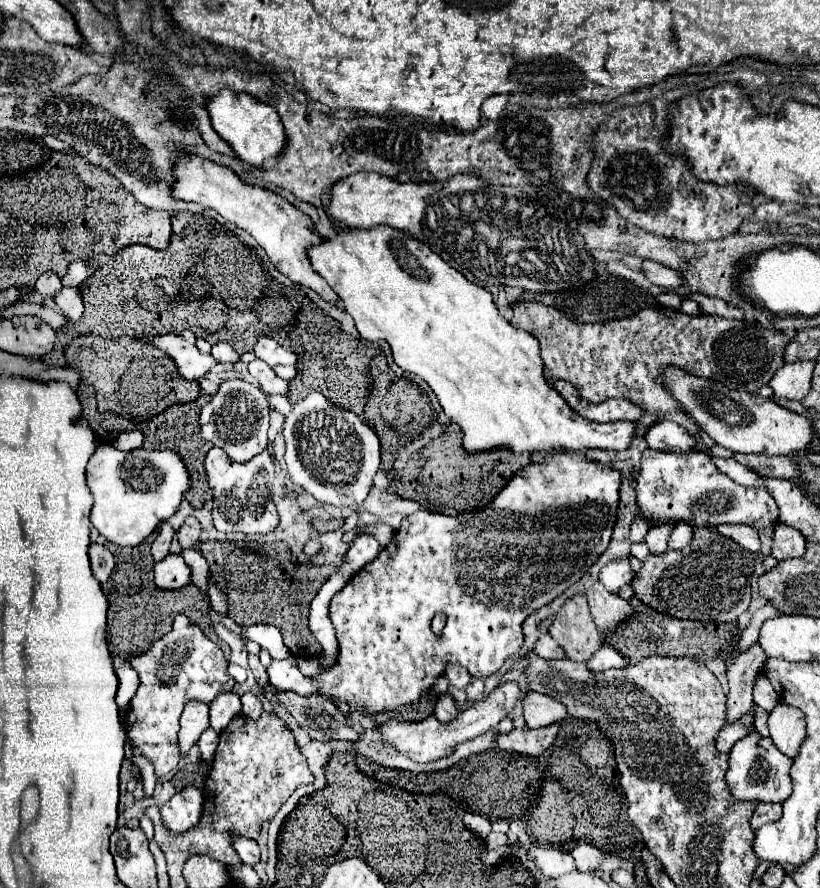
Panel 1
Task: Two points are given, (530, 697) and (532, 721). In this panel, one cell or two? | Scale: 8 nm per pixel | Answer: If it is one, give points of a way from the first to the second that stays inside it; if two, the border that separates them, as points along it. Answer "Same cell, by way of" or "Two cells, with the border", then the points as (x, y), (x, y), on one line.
Same cell, by way of (530, 709)

